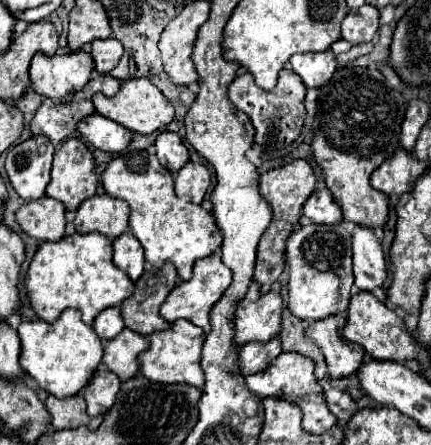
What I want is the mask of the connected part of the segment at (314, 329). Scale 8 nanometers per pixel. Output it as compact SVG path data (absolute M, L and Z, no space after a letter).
M330 315L326 319L310 323L306 329L306 335L320 345L328 363L328 371L334 379L344 379L358 373L364 363L364 349L344 339L344 325L346 317Z

